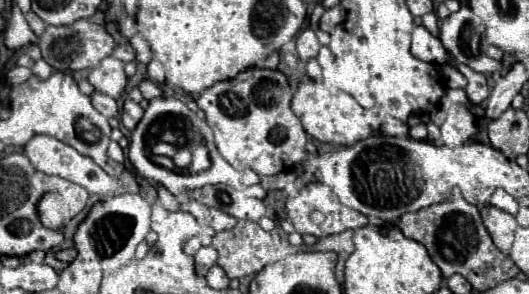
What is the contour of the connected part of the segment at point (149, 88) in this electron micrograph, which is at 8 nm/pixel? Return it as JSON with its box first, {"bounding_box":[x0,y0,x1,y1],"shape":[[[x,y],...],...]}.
{"bounding_box":[138,80,162,100],"shape":[[[142,80],[140,84],[138,84],[138,88],[140,88],[140,92],[142,92],[142,96],[146,98],[146,100],[152,100],[152,98],[156,98],[156,96],[160,96],[162,94],[162,90],[156,86],[156,82],[152,82],[152,80]]]}

